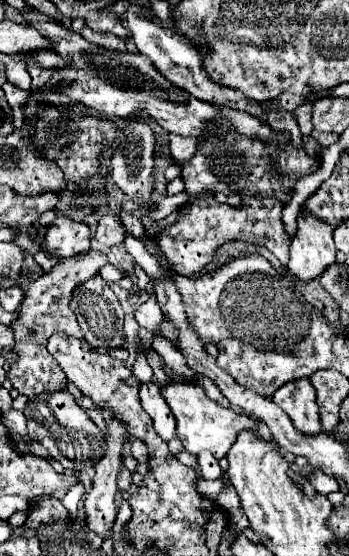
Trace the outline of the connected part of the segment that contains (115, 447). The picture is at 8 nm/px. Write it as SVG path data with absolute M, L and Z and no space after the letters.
M102 411L102 417L106 419L106 453L96 465L96 475L94 475L94 487L84 499L86 507L86 521L92 531L96 531L102 537L108 537L112 531L112 523L116 519L116 497L120 495L118 491L118 475L122 469L122 447L128 441L128 433L124 433L124 423L118 423L118 419L112 419L112 411Z

